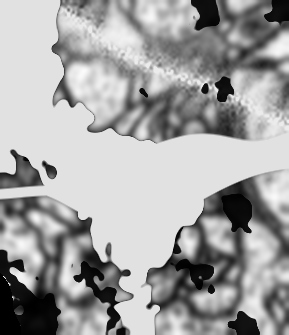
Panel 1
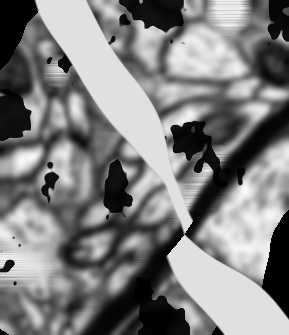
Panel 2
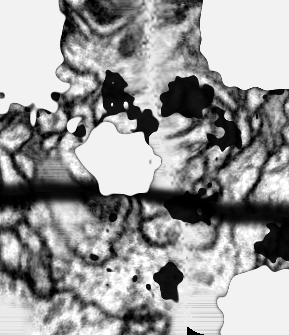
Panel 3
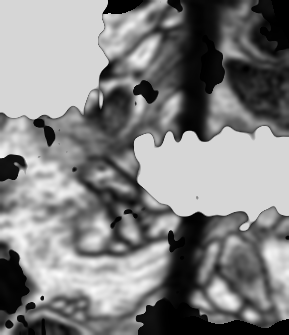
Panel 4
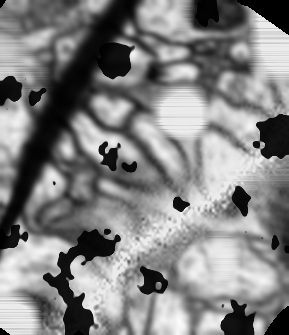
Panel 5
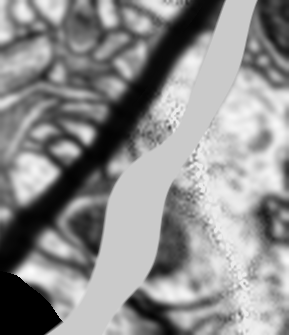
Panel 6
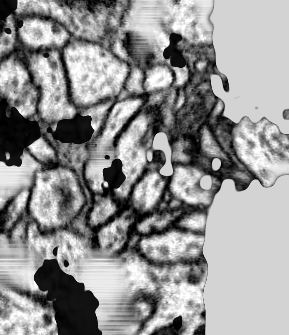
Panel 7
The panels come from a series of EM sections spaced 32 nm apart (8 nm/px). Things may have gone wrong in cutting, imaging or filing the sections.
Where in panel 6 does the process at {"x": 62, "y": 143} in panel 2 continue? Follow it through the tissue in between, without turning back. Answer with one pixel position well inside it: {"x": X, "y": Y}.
{"x": 174, "y": 253}

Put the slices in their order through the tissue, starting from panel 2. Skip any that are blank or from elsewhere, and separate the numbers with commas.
2, 5, 7, 1, 4, 3, 6

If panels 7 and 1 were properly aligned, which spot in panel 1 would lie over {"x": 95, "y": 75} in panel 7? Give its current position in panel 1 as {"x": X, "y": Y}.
{"x": 94, "y": 99}

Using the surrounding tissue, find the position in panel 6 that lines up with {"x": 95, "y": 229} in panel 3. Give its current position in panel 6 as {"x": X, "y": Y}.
{"x": 196, "y": 267}

